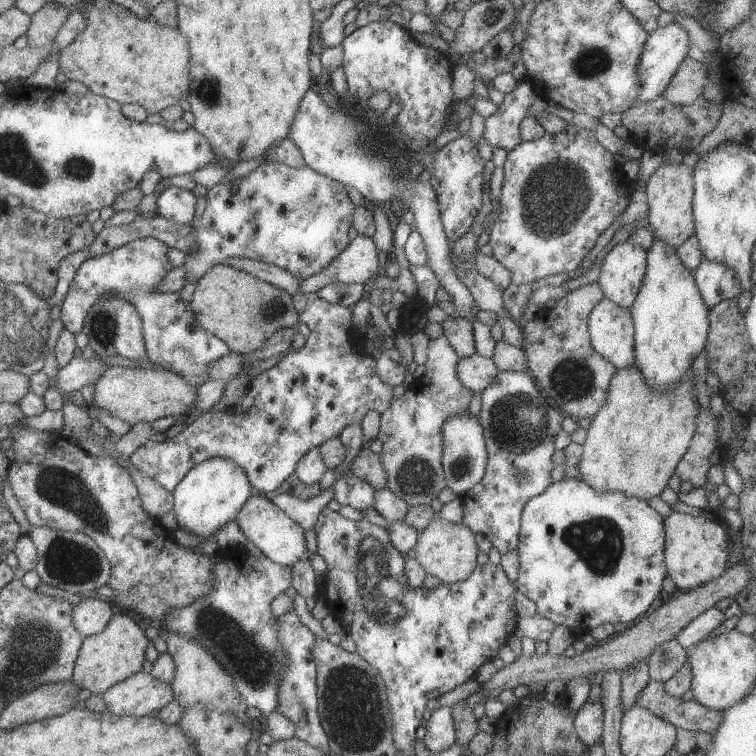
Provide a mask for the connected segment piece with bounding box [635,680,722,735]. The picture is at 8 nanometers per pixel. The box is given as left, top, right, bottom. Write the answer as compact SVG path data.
M650 680L638 693L635 699L637 705L664 718L676 729L712 735L721 724L721 711L704 707L695 700L685 701L681 697L671 696L662 682Z

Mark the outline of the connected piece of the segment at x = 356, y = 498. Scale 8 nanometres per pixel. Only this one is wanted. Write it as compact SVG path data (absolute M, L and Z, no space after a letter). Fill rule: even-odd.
M351 474L335 479L331 489L334 499L340 506L351 506L361 512L373 506L375 489L364 480Z

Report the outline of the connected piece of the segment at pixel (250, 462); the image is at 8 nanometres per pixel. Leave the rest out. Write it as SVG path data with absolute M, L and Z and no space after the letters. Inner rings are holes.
M297 292L292 296L292 305L297 311L298 322L305 323L310 330L298 351L285 354L273 367L251 379L249 389L239 404L229 410L200 413L172 439L145 442L128 456L130 463L171 493L179 480L196 464L211 457L221 457L232 460L242 468L254 493L266 495L275 491L294 472L297 461L310 448L337 437L347 425L359 425L366 412L385 412L392 401L392 388L379 378L376 360L355 348L352 309L324 301L316 293Z

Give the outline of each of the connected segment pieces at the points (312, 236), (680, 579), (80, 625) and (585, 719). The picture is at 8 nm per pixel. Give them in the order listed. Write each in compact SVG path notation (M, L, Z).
M266 160L257 167L253 172L241 178L233 178L232 180L217 183L213 185L204 194L206 200L204 211L201 219L193 218L189 224L192 226L192 235L194 236L194 252L184 255L184 263L181 268L184 270L187 283L193 283L202 277L206 270L217 263L222 263L225 259L230 258L248 258L254 261L261 261L277 266L277 268L286 270L291 276L297 280L303 280L305 277L313 276L315 273L321 272L348 244L349 226L351 225L355 204L349 200L348 194L345 192L344 186L331 180L329 177L323 176L307 166L294 169L282 163Z
M671 511L664 517L664 563L677 592L688 591L723 574L732 557L732 537L727 536L712 513L686 515Z
M81 597L81 600L72 606L72 625L83 637L101 632L116 609L105 598Z
M587 700L578 708L573 720L574 731L583 744L591 746L599 741L602 735L604 708L598 702Z

